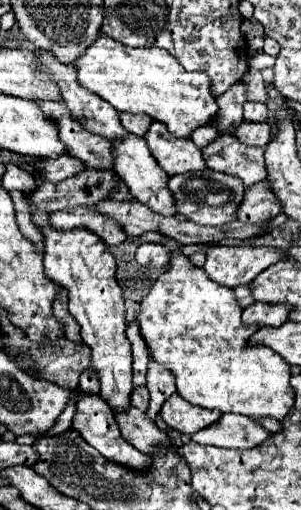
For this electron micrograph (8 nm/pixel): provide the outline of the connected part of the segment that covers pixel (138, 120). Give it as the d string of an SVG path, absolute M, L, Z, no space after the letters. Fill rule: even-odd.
M119 113L121 117L121 125L125 127L125 131L133 133L133 135L145 135L145 131L149 129L149 123L153 123L153 119L149 115L131 115L131 113Z

